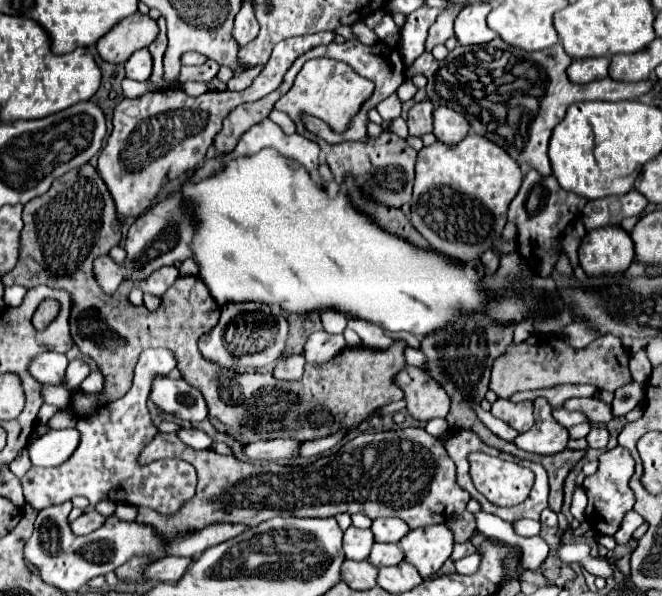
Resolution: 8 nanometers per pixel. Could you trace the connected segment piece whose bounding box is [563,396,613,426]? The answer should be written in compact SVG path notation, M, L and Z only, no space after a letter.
M591 396L591 398L571 398L563 404L567 410L581 410L585 412L589 424L607 424L613 414L611 414L611 406L603 404L599 398Z

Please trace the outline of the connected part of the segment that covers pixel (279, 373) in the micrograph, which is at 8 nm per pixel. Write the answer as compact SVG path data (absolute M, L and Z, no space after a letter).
M289 354L287 358L279 360L273 368L275 378L285 378L285 380L299 380L303 376L303 366L305 366L305 358L301 354Z

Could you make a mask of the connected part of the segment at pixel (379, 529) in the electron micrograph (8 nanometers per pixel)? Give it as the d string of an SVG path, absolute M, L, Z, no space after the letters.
M377 518L371 524L371 532L377 542L399 542L409 532L409 526L399 518Z

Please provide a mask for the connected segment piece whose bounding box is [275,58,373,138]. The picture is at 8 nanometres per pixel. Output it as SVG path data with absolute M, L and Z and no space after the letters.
M315 58L315 60L309 60L301 68L301 72L295 78L293 88L285 96L279 98L275 108L287 112L291 119L295 120L298 134L311 138L311 134L307 132L307 128L303 128L303 122L301 122L303 113L313 114L325 120L335 132L343 132L347 124L351 122L351 118L355 116L355 112L359 112L359 108L371 94L373 94L371 80L361 78L349 64L331 60L331 58Z

